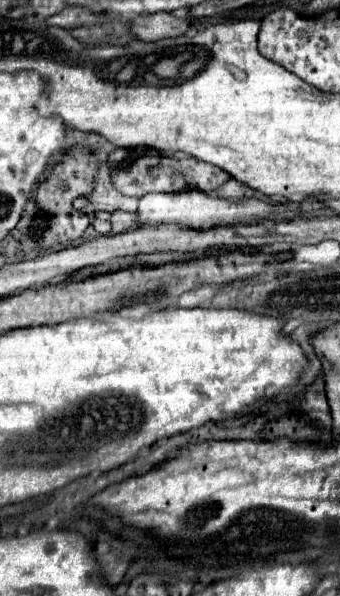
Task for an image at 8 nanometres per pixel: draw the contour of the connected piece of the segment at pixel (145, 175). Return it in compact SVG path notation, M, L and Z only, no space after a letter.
M143 156L131 164L131 168L115 168L113 170L113 186L127 194L127 196L145 196L145 192L169 192L169 190L203 190L211 192L219 188L223 182L229 180L229 174L209 166L205 162L199 162L195 158L185 158L185 160L175 160L175 158L151 158Z

